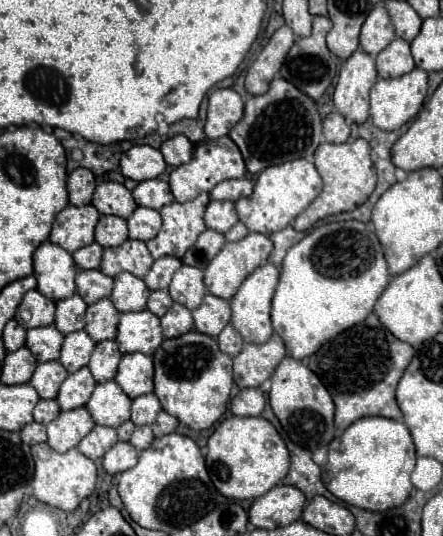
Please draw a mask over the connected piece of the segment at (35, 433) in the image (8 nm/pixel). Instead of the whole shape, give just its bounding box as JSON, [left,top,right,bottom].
[21,423,47,445]

